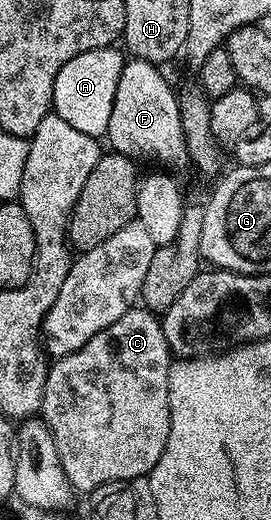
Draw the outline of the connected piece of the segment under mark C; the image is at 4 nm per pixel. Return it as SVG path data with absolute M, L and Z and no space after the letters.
M133 306L128 309L126 314L122 314L122 318L118 318L118 322L110 322L110 326L106 326L106 330L94 334L94 338L90 338L90 342L86 342L86 346L51 361L48 377L46 378L46 390L42 394L39 415L54 438L54 446L58 450L62 470L77 493L90 494L103 484L118 482L119 480L130 482L139 476L147 476L158 462L158 458L162 458L162 450L166 450L166 438L170 438L168 375L173 366L174 357L172 351L168 348L166 334L162 330L160 322L161 317L157 313L149 312L143 306Z

